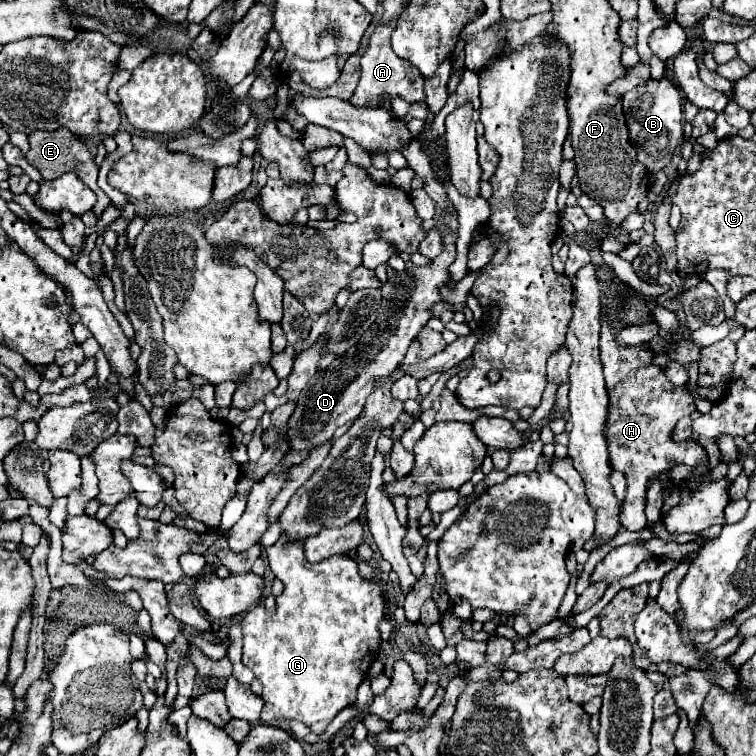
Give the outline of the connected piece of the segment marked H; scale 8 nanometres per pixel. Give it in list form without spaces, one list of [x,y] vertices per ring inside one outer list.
[[[602,323],[600,335],[600,357],[606,375],[606,387],[610,391],[608,405],[608,421],[606,421],[606,437],[610,451],[610,465],[616,471],[626,475],[626,497],[622,505],[622,525],[628,531],[642,531],[646,523],[644,515],[644,497],[646,497],[646,481],[650,475],[656,475],[670,465],[694,465],[696,451],[692,441],[672,441],[672,431],[682,417],[694,413],[694,397],[684,389],[676,387],[664,375],[664,369],[652,365],[654,353],[646,349],[646,345],[636,347],[618,347],[614,339],[616,327],[610,323]]]

